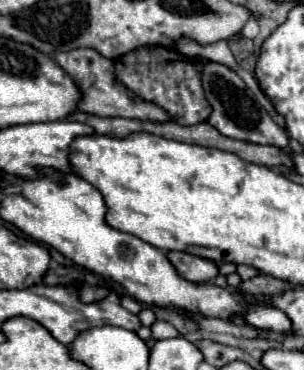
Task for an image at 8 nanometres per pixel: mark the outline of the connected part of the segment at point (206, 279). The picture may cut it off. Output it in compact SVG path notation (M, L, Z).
M170 251L168 259L178 275L190 283L210 283L218 275L218 265L214 261L204 261L202 257L190 253Z

